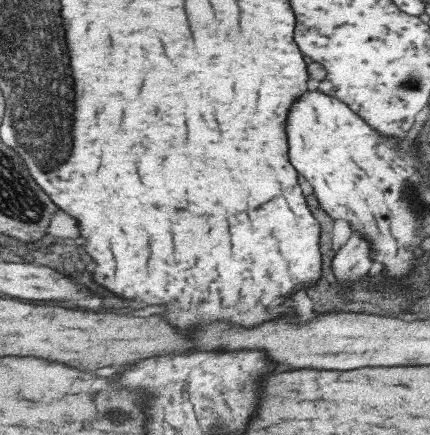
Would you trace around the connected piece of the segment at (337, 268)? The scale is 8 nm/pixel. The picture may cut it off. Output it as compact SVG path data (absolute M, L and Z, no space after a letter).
M352 231L348 242L334 255L332 273L337 282L356 282L368 274L372 261L371 243L360 231Z

